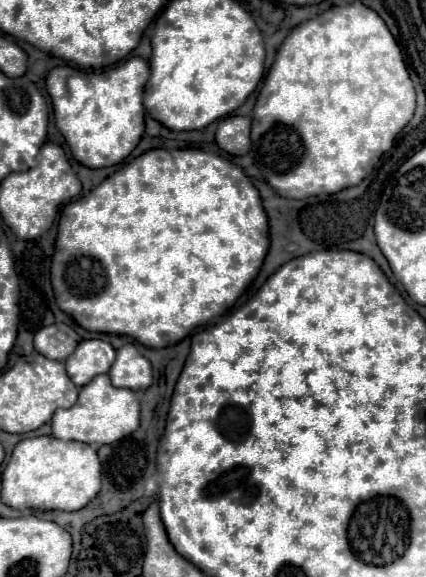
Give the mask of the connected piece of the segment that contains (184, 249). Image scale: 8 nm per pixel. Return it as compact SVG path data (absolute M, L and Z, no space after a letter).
M151 149L115 171L107 177L99 187L95 187L89 195L71 201L59 219L59 233L55 241L55 255L51 261L51 285L55 291L57 305L63 313L71 315L77 325L81 325L89 333L113 333L113 335L127 335L147 347L169 347L183 341L195 327L211 321L217 315L223 315L227 309L235 305L241 293L255 281L263 259L269 249L269 225L267 215L261 205L259 191L253 187L249 177L243 173L241 167L231 163L229 159L207 153L201 149Z

